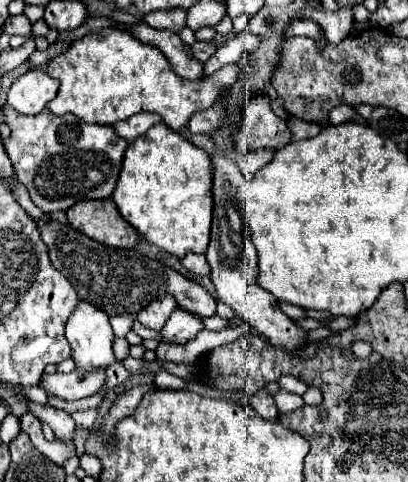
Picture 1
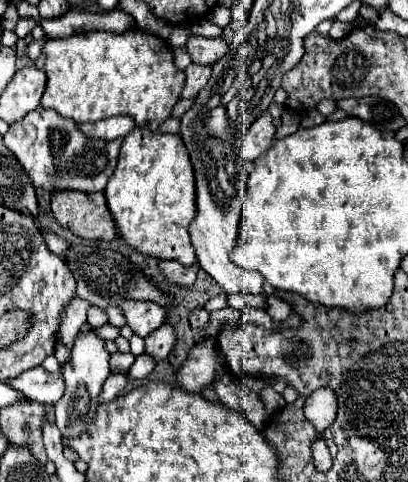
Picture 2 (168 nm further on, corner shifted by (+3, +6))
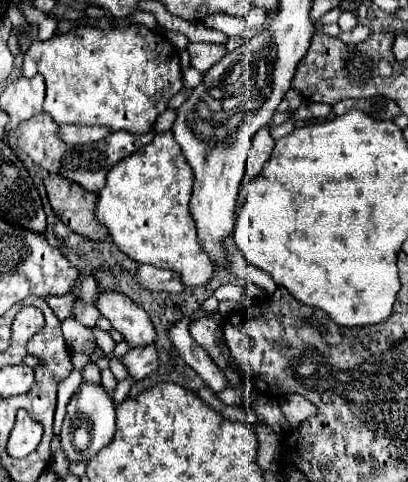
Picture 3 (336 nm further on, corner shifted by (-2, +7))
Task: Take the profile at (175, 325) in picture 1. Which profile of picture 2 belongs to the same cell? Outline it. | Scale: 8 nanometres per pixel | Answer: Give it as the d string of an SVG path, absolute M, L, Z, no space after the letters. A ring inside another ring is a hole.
M164 323L158 331L150 333L150 337L144 339L144 343L146 343L144 355L150 355L154 361L162 361L162 359L166 359L166 355L170 353L174 341L176 341L174 329Z

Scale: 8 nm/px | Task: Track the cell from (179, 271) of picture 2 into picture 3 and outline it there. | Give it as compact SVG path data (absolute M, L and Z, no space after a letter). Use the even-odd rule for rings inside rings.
M139 266L139 274L137 274L141 286L149 288L151 292L159 290L159 292L169 292L169 294L183 294L187 290L187 286L183 282L179 282L179 274L171 272L171 270L163 270L163 268L155 268L155 266Z

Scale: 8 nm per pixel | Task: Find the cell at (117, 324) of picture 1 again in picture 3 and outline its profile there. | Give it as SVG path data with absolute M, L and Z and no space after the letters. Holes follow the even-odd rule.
M79 300L79 302L75 304L75 318L77 318L77 320L83 324L83 326L93 328L99 316L101 316L101 314L99 314L99 310L97 310L95 306L85 304L83 300Z

